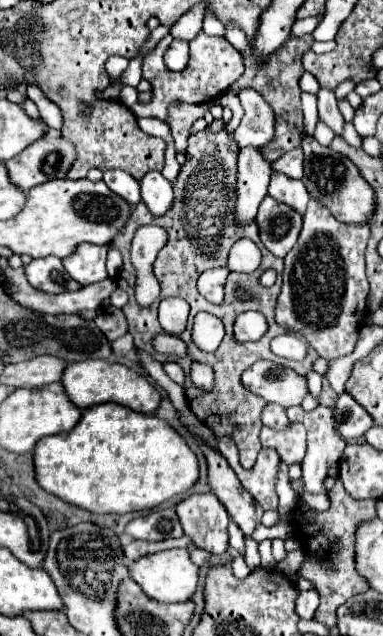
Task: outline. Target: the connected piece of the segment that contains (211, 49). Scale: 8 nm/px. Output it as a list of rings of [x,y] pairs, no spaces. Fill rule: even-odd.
[[[201,32],[189,43],[190,59],[187,68],[181,72],[171,72],[163,64],[165,50],[169,48],[171,42],[173,42],[173,38],[171,38],[171,34],[167,34],[163,40],[159,40],[157,48],[153,52],[149,52],[143,60],[143,78],[151,82],[153,98],[148,103],[138,101],[130,108],[137,118],[149,117],[167,120],[169,106],[175,102],[203,104],[203,102],[215,100],[227,88],[231,88],[231,84],[235,84],[245,70],[241,54],[237,54],[237,50],[233,50],[233,46],[229,42],[225,42],[225,38],[213,38],[213,36],[207,36]]]

